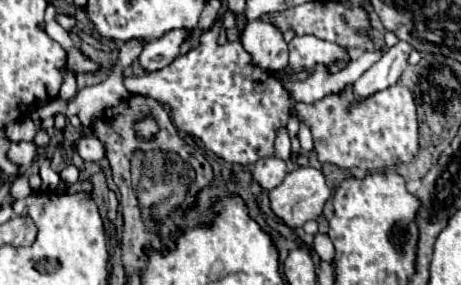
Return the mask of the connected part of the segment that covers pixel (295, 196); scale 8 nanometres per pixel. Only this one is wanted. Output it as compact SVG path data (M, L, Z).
M299 167L287 173L283 183L269 191L271 211L291 229L317 219L329 197L331 191L323 173L313 167Z

